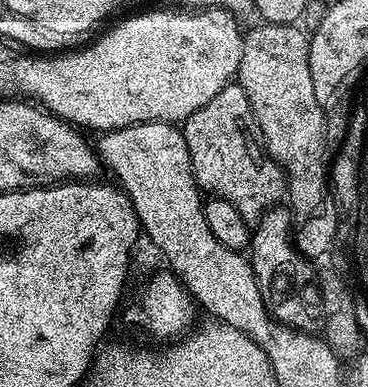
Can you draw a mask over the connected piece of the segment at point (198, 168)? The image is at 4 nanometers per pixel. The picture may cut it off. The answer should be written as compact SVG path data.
M236 83L225 85L212 103L204 103L181 126L188 143L190 170L199 190L211 198L232 203L251 223L256 223L287 196L285 171L270 158L261 140L253 141L246 134L253 134L255 129L248 95Z

